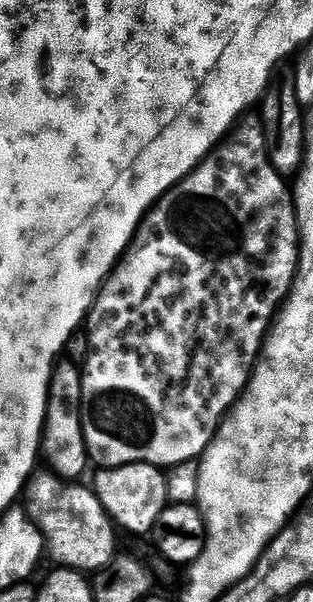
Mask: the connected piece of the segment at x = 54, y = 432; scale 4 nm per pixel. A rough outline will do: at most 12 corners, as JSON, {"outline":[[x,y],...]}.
{"outline":[[52,372],[42,458],[65,480],[90,467],[82,374]]}

